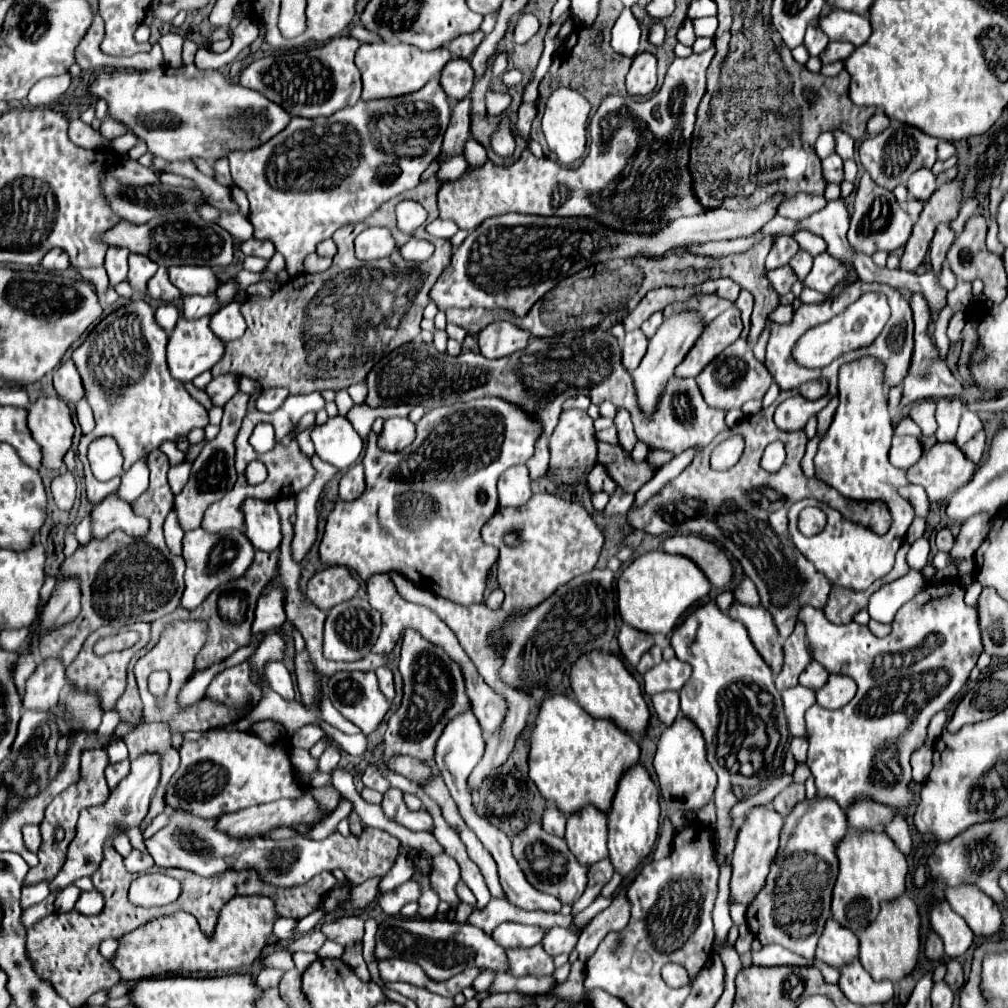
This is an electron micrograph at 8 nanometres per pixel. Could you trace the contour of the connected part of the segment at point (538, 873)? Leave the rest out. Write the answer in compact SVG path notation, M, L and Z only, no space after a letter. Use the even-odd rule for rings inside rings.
M529 823L523 831L511 837L511 843L513 843L513 857L517 859L521 871L535 889L541 889L543 893L557 897L561 903L575 903L583 895L587 887L589 867L581 865L575 859L563 837L555 837L543 831L539 823Z

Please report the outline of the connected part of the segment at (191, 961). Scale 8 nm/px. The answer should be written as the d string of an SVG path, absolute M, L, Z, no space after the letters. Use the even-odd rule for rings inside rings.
M233 897L221 909L217 929L211 939L201 935L201 929L185 911L163 915L147 921L139 929L119 939L113 969L121 975L121 981L139 981L161 975L227 975L237 973L263 955L273 935L273 925L279 919L275 903L269 897Z

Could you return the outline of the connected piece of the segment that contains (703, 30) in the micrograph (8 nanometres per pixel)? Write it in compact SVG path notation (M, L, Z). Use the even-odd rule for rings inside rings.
M701 17L701 19L693 19L693 29L695 35L699 37L713 37L715 29L717 29L717 19L715 17Z

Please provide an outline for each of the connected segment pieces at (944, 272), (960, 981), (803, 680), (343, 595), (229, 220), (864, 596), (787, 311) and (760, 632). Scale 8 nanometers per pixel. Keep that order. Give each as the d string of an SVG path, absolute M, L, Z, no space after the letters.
M945 262L941 269L939 274L939 282L941 283L942 287L947 289L948 292L953 290L956 286L956 277L951 271L948 262Z
M951 959L946 963L947 972L944 977L944 980L949 984L951 989L956 992L964 985L964 974L959 961Z
M811 661L805 667L805 673L801 673L799 685L817 691L817 689L821 689L827 683L827 679L829 679L829 673L825 671L825 667L821 663L817 663L817 661Z
M327 567L317 571L307 583L307 599L323 611L333 605L351 599L359 589L359 583L345 567Z
M221 211L219 217L215 219L215 223L217 223L219 227L227 229L227 231L233 235L233 239L237 239L237 241L247 241L247 239L251 239L251 235L253 235L253 225L249 223L249 219L241 217L239 213L229 214L225 211Z
M833 587L831 595L829 595L829 601L827 601L827 607L823 609L825 617L831 623L835 623L835 625L851 623L853 617L855 617L855 613L859 613L861 609L867 607L867 601L869 601L869 597L875 591L877 589L869 587L867 591L853 593L851 589L837 589L837 587Z
M779 305L771 315L769 319L773 323L779 323L779 325L787 325L793 321L793 307L791 305Z
M733 601L727 613L729 613L729 617L733 617L745 625L759 655L773 669L773 673L777 673L777 669L781 669L781 639L773 625L771 613L767 609L763 609L761 605L751 607L751 605L745 605L739 601Z

